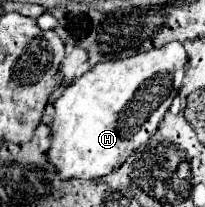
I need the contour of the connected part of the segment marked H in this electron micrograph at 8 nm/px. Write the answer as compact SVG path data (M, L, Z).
M170 42L168 46L140 52L130 58L106 60L102 64L96 64L92 70L88 70L80 78L76 78L64 90L64 94L54 102L56 114L50 124L52 146L48 150L48 156L50 156L50 162L56 166L60 178L88 180L88 178L100 178L118 170L118 166L124 164L124 160L156 132L160 120L164 118L172 100L180 92L186 62L188 62L188 56L184 46L180 42Z

